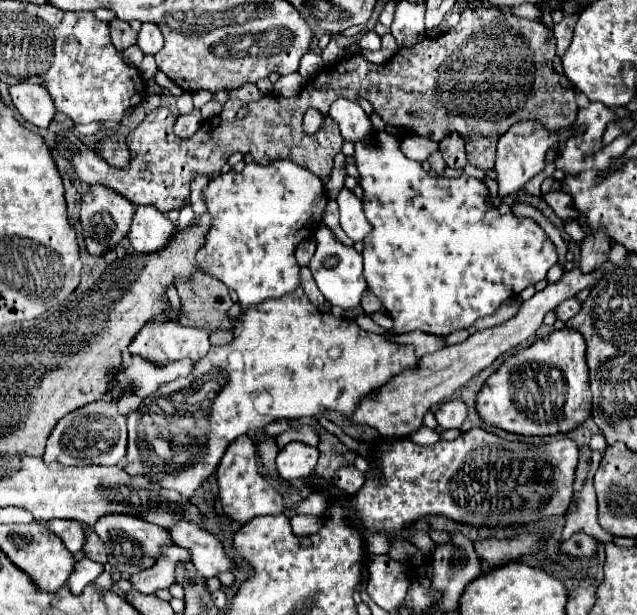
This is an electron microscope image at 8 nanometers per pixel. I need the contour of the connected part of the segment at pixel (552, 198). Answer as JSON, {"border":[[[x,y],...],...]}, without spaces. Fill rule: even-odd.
{"border":[[[550,190],[548,194],[542,194],[544,202],[556,212],[558,218],[566,220],[566,218],[578,218],[578,210],[572,204],[572,196],[568,196],[562,190]]]}

